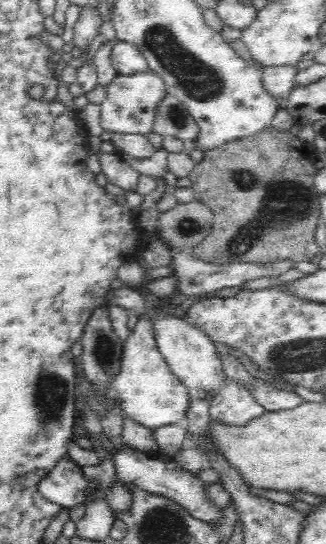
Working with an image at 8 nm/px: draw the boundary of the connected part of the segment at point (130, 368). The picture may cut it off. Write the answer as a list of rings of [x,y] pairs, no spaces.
[[[149,309],[140,317],[133,332],[124,340],[121,368],[119,368],[119,374],[111,380],[108,394],[110,405],[119,400],[125,416],[149,430],[155,430],[175,424],[186,417],[189,404],[191,404],[190,391],[171,372],[169,365],[159,352]]]

